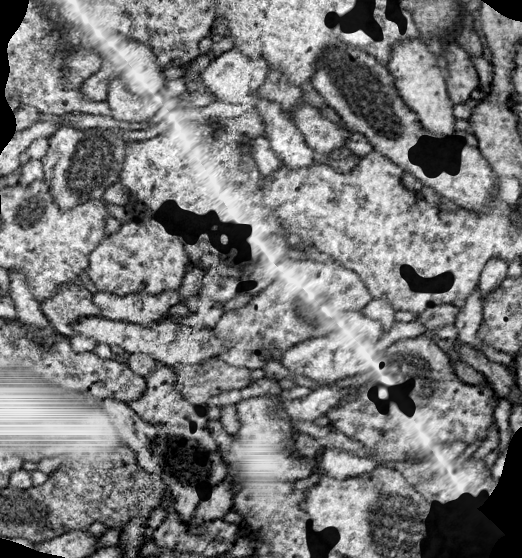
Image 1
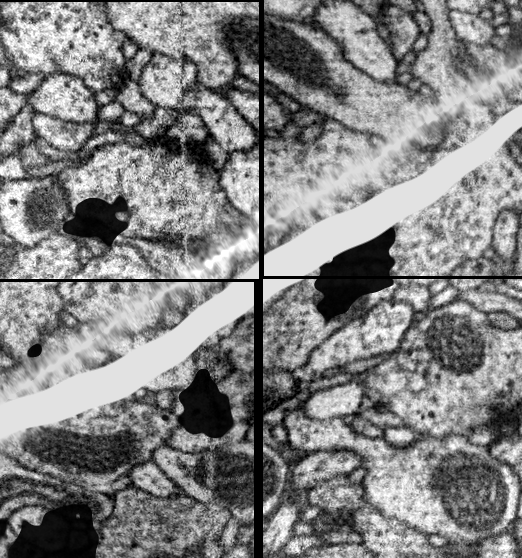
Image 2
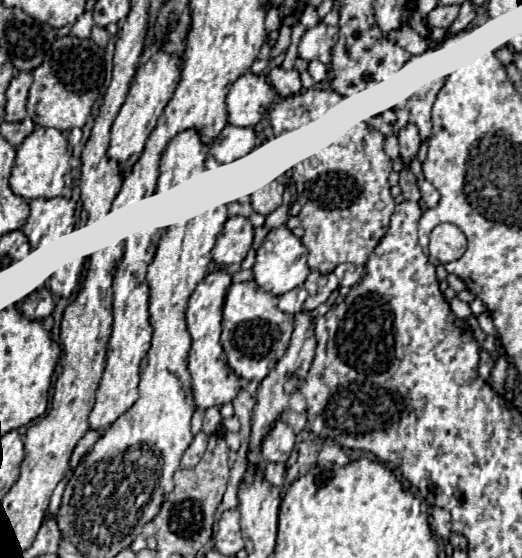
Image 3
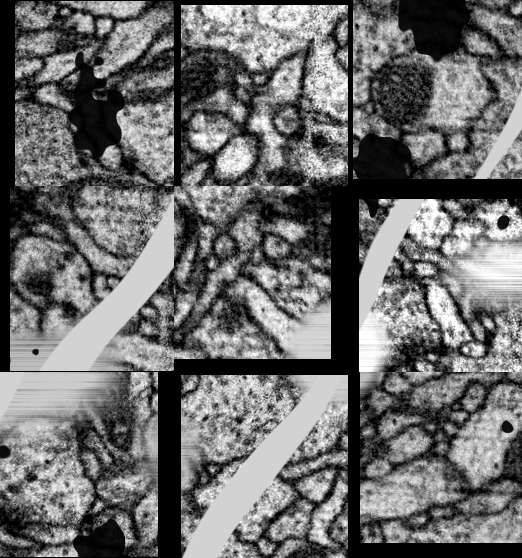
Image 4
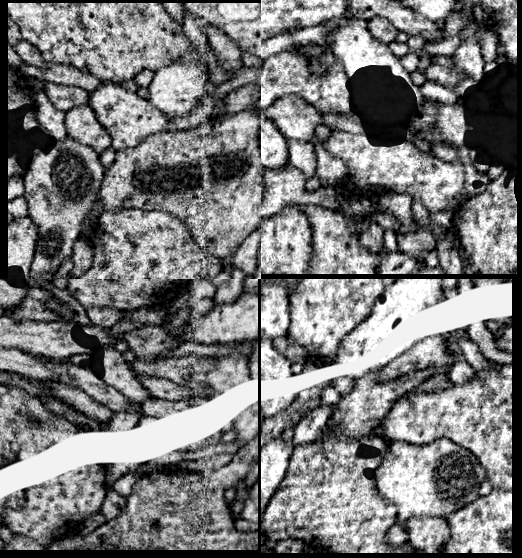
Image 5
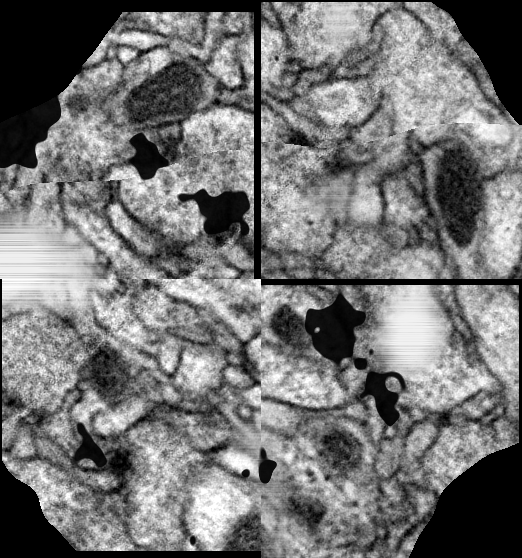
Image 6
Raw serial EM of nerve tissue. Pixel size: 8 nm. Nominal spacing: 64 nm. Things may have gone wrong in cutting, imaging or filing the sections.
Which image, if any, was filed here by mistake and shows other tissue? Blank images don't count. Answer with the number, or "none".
3

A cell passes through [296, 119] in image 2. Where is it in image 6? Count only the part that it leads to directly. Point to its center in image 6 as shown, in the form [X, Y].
[428, 233]

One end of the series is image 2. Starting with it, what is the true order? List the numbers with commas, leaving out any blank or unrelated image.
2, 1, 6, 4, 5

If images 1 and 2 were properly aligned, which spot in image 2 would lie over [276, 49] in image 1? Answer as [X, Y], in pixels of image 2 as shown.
[199, 44]

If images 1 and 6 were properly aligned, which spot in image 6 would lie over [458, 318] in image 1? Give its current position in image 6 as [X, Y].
[412, 431]

